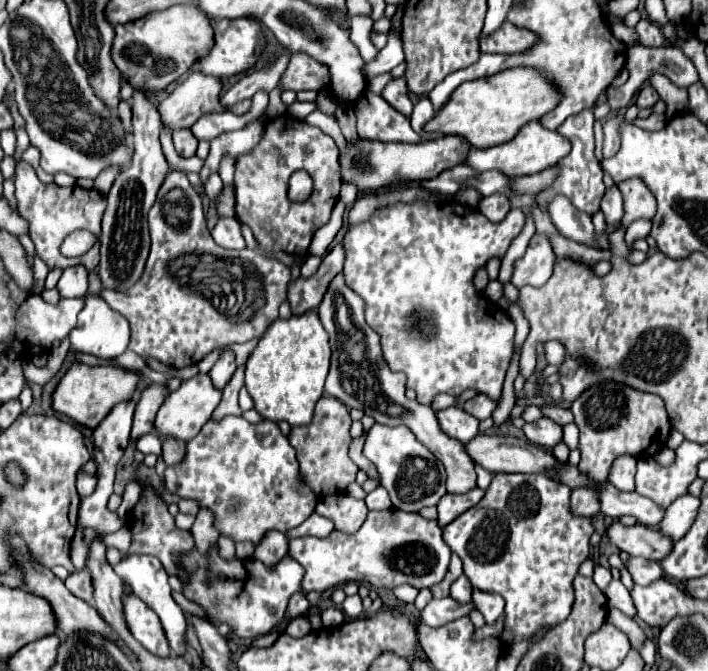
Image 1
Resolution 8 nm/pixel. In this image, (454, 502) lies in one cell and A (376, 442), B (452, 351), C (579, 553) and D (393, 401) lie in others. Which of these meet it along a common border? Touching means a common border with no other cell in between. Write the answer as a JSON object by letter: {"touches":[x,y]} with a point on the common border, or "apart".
{"A":{"touches":[440,498]},"B":"apart","C":{"touches":[464,511]},"D":{"touches":[462,492]}}

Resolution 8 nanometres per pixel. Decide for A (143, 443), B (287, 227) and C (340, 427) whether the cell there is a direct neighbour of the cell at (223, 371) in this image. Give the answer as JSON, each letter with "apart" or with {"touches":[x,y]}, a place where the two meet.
{"A":"apart","B":"apart","C":"apart"}

